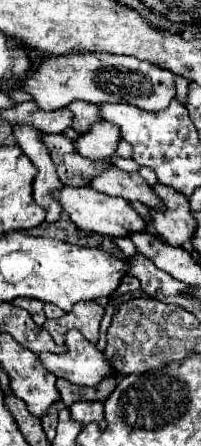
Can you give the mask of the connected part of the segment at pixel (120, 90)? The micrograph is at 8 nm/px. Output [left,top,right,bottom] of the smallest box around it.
[22,53,176,111]

